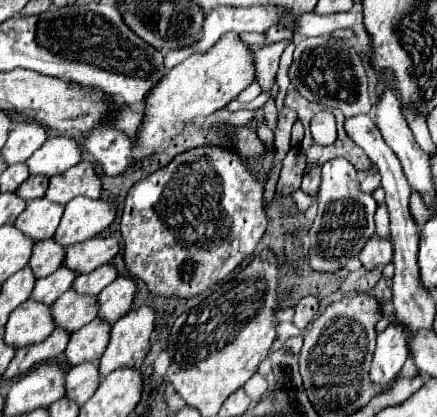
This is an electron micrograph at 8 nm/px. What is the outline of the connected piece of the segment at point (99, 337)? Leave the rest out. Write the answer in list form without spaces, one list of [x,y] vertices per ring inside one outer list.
[[[98,318],[92,320],[90,324],[86,324],[86,328],[80,328],[78,332],[74,332],[74,336],[70,336],[70,342],[64,350],[66,364],[78,366],[82,362],[98,360],[106,350],[108,338],[110,326]]]

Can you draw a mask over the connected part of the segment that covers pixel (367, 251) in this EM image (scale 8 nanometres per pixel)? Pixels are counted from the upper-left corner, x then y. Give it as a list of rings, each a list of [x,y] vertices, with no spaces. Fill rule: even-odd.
[[[372,236],[366,244],[366,248],[360,252],[360,262],[366,270],[374,270],[380,266],[386,266],[392,262],[392,244],[390,240]]]

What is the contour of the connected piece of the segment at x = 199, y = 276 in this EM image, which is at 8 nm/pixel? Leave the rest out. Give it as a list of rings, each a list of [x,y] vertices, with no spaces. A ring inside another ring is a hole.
[[[202,146],[178,154],[154,174],[138,180],[126,196],[120,232],[124,240],[124,266],[128,274],[142,280],[152,294],[162,298],[188,300],[206,292],[232,274],[246,258],[250,258],[262,240],[266,230],[262,192],[264,186],[246,168],[238,152],[222,146]]]

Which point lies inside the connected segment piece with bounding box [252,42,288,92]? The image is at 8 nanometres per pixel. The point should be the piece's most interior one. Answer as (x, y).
(266, 60)

